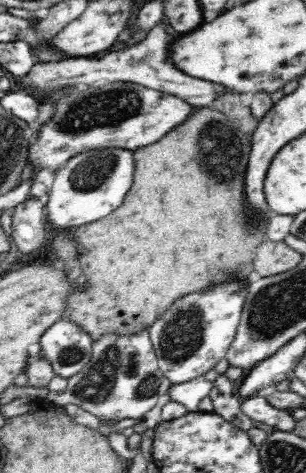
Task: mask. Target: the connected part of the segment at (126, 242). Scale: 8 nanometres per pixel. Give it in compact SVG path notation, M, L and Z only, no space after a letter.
M213 106L194 107L187 120L174 126L153 146L132 151L135 162L132 185L123 204L109 218L79 226L71 232L82 272L88 278L88 288L83 292L73 288L63 318L81 325L93 341L108 332L132 333L145 325L151 326L175 299L205 288L209 282L231 277L255 278L253 250L265 240L267 221L251 228L243 224L243 220L249 220L247 210L243 210L241 192L252 135L241 134L229 122L228 115Z

